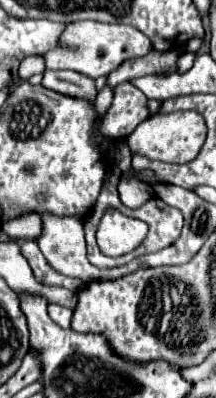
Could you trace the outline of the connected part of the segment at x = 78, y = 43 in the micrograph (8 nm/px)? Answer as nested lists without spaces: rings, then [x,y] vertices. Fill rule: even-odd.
[[[77,21],[71,23],[65,33],[61,35],[61,45],[47,51],[45,65],[47,69],[71,69],[79,71],[83,75],[89,75],[93,79],[101,75],[109,75],[113,69],[117,69],[125,59],[143,57],[153,49],[151,41],[139,33],[139,29],[131,25],[111,25],[111,23],[97,23],[97,21]]]

